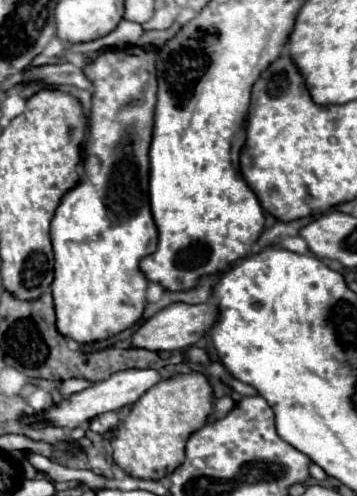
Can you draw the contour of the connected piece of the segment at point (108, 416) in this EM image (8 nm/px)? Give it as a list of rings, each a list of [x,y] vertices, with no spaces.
[[[104,412],[100,416],[96,416],[92,422],[90,422],[90,430],[92,432],[98,432],[102,436],[110,434],[112,430],[116,430],[118,426],[118,414],[116,412]]]

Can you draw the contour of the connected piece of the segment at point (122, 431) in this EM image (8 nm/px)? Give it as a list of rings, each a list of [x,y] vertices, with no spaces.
[[[202,372],[174,374],[146,390],[132,406],[124,424],[112,438],[112,458],[134,478],[160,480],[184,462],[184,446],[190,434],[200,430],[214,404],[214,390]]]

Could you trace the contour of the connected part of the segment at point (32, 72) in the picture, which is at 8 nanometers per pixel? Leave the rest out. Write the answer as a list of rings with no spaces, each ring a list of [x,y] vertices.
[[[62,62],[62,64],[46,64],[46,66],[34,66],[28,68],[20,74],[18,78],[20,82],[44,82],[50,86],[76,86],[76,88],[86,88],[90,90],[92,84],[86,80],[82,68],[70,64],[70,62]]]

